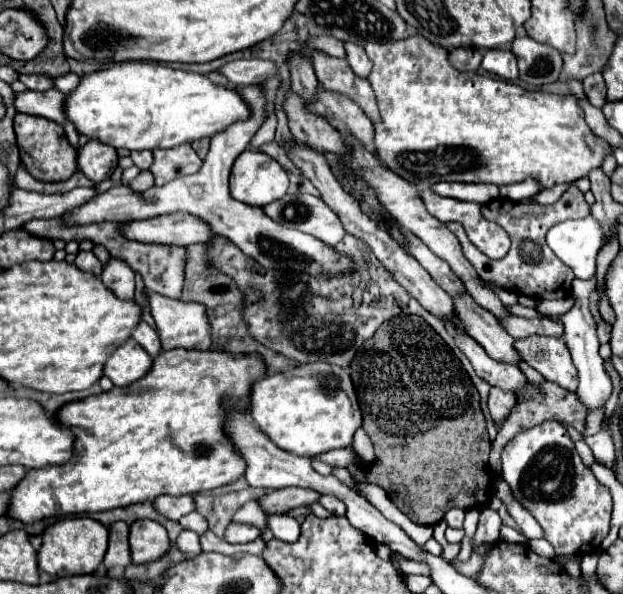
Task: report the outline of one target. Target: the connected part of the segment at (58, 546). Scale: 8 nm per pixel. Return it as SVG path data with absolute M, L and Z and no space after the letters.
M63 518L55 524L49 524L41 538L41 550L37 552L37 564L41 572L47 572L51 578L61 576L75 576L75 574L93 574L99 564L103 562L103 556L107 552L107 528L93 520L93 518Z

